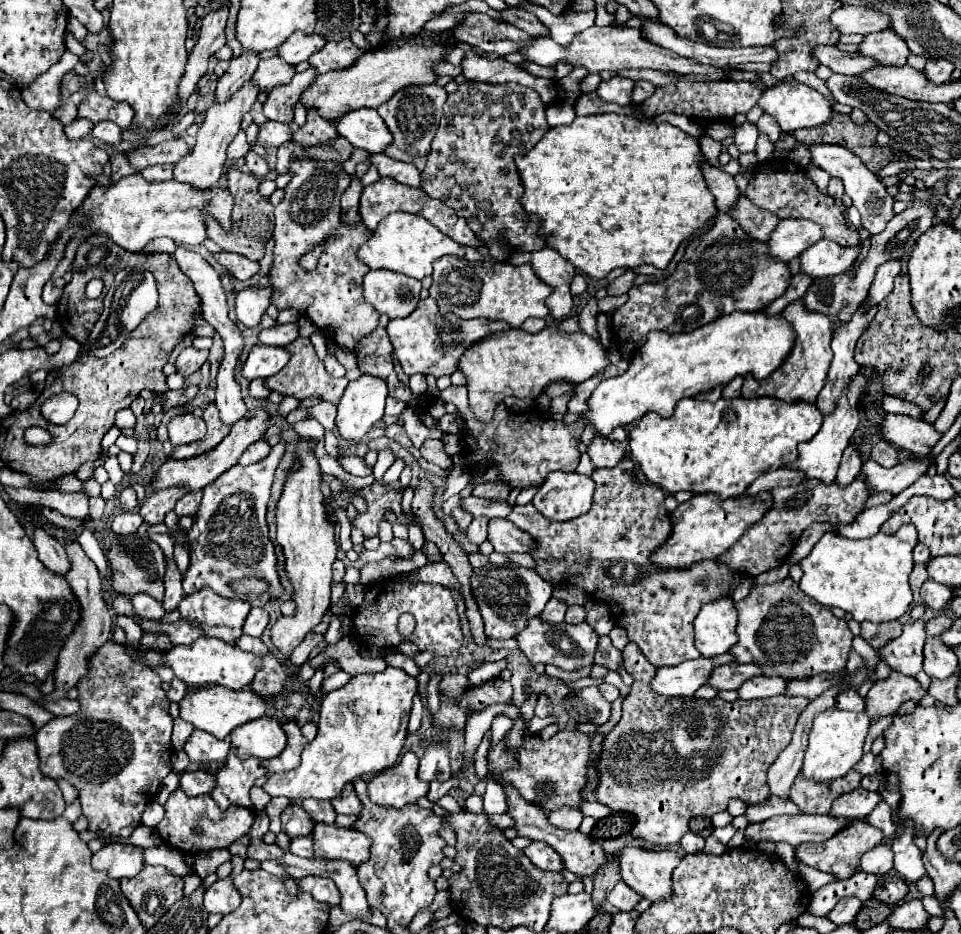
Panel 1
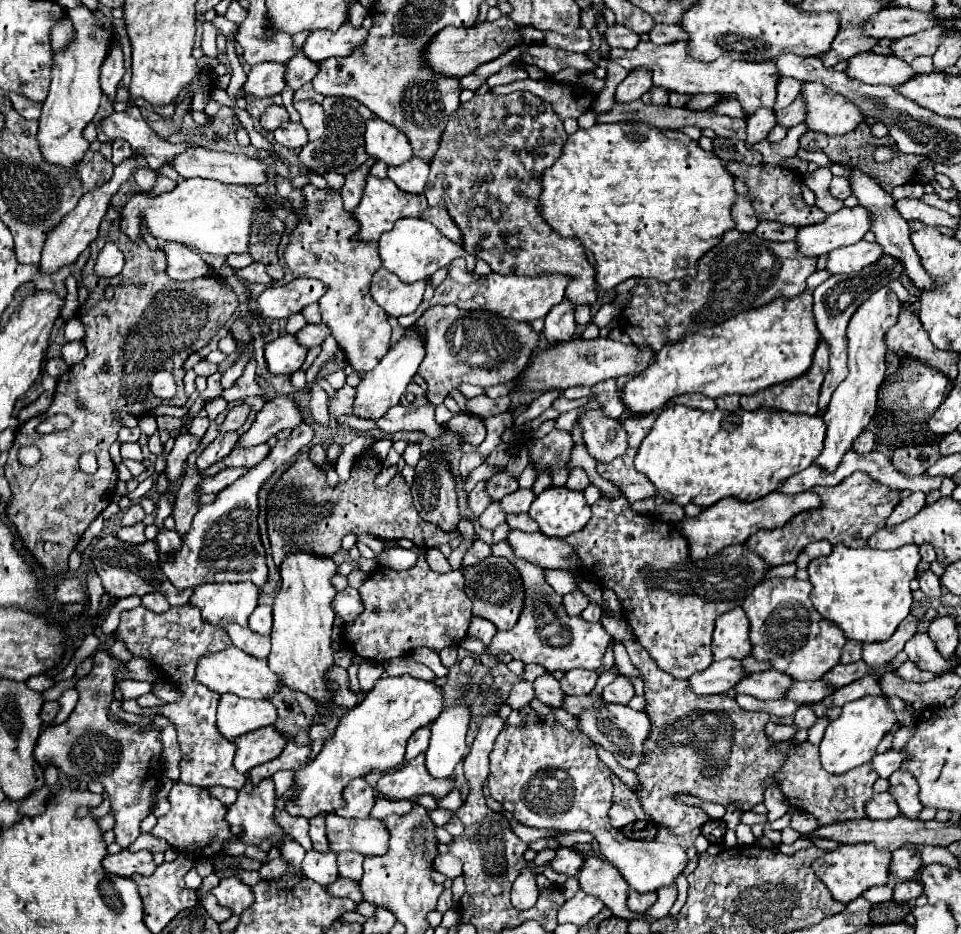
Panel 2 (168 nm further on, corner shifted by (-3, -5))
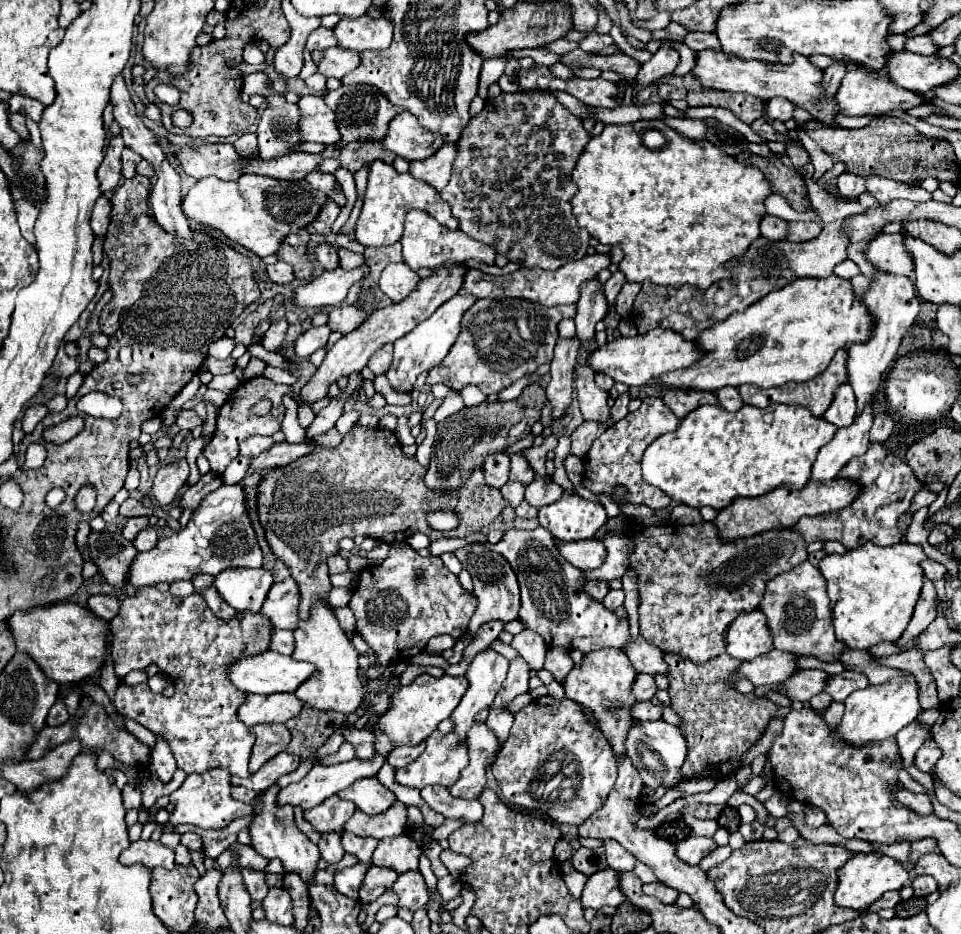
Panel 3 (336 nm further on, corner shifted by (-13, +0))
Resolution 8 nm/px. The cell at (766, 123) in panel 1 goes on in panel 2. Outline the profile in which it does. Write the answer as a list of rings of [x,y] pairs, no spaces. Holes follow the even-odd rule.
[[[798,96],[788,108],[776,112],[776,120],[778,120],[778,124],[780,124],[780,126],[786,126],[786,128],[792,128],[792,126],[800,124],[802,120],[806,120],[804,116],[806,116],[806,112],[804,112],[802,96]]]

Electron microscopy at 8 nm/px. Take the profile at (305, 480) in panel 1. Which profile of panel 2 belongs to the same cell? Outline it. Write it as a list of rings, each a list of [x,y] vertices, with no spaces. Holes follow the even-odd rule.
[[[296,552],[286,556],[282,568],[282,586],[274,600],[274,626],[272,626],[272,652],[268,656],[268,666],[276,674],[284,674],[284,684],[292,690],[304,692],[318,704],[330,704],[338,686],[330,686],[326,680],[328,670],[334,666],[332,660],[332,622],[334,608],[332,600],[336,588],[332,586],[332,576],[336,574],[336,564],[332,558],[316,558],[308,552]]]

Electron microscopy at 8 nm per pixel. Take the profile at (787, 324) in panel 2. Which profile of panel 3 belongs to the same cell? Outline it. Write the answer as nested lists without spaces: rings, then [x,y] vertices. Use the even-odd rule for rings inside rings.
[[[826,277],[822,281],[792,281],[786,285],[786,289],[778,289],[750,305],[742,313],[732,313],[726,321],[718,321],[718,325],[712,325],[710,329],[704,329],[698,339],[694,341],[700,349],[700,359],[680,371],[664,373],[658,377],[658,381],[670,389],[684,387],[678,379],[678,375],[698,375],[692,379],[694,389],[706,389],[706,391],[718,391],[726,385],[740,387],[744,383],[752,383],[756,387],[778,387],[790,381],[802,383],[810,381],[812,377],[820,375],[834,353],[842,349],[844,345],[866,341],[872,331],[872,319],[864,307],[862,301],[856,301],[850,289],[850,281],[844,281],[840,277]]]

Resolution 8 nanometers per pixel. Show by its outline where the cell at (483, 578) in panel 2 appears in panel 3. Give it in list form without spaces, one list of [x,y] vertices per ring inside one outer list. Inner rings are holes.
[[[474,547],[474,551],[468,553],[468,565],[466,565],[468,573],[472,575],[472,583],[474,583],[474,595],[478,597],[478,609],[470,621],[470,633],[474,635],[478,631],[478,627],[486,621],[492,619],[500,619],[504,623],[518,619],[518,611],[520,611],[520,589],[518,589],[518,579],[514,569],[510,567],[510,563],[506,559],[502,559],[498,553],[488,551],[484,547]]]

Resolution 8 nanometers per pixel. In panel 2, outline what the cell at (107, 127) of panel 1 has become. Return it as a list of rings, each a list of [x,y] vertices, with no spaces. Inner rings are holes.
[[[120,138],[112,142],[112,150],[114,150],[114,154],[112,154],[112,164],[114,164],[114,166],[118,166],[118,164],[122,164],[124,160],[132,158],[132,148],[128,146],[128,142],[124,142],[124,140],[120,140]]]

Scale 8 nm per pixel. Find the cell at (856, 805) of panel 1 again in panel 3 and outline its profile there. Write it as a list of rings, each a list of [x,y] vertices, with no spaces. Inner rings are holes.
[[[902,789],[902,791],[896,793],[896,797],[898,797],[898,801],[902,805],[906,805],[908,809],[912,809],[918,815],[930,815],[932,813],[932,803],[930,803],[926,793],[918,793],[916,795],[916,793],[910,793],[910,791]]]

